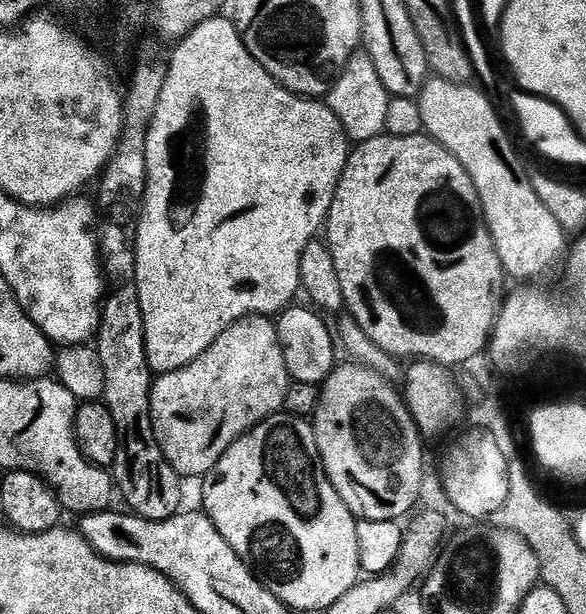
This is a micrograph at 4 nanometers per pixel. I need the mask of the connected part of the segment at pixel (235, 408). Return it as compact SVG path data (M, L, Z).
M266 316L234 322L194 362L152 381L152 425L168 465L182 478L207 477L239 436L285 407L289 385L275 323Z

